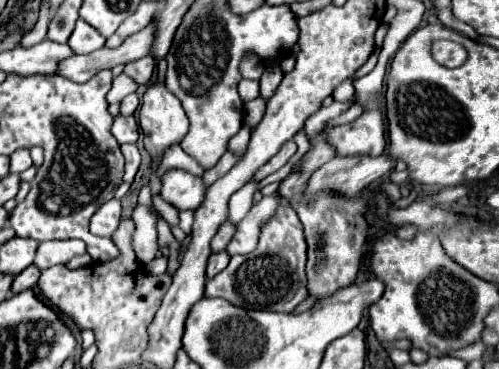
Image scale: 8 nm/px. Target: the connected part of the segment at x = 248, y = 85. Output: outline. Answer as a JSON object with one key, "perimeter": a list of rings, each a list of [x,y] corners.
{"perimeter":[[[249,78],[241,80],[239,96],[241,96],[243,102],[251,102],[253,98],[257,98],[259,96],[259,82],[257,80],[249,80]]]}

